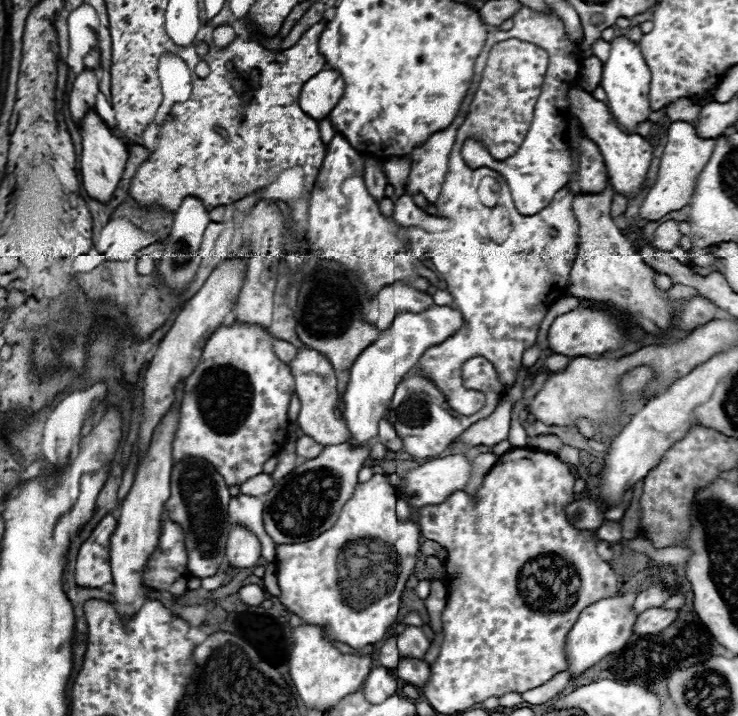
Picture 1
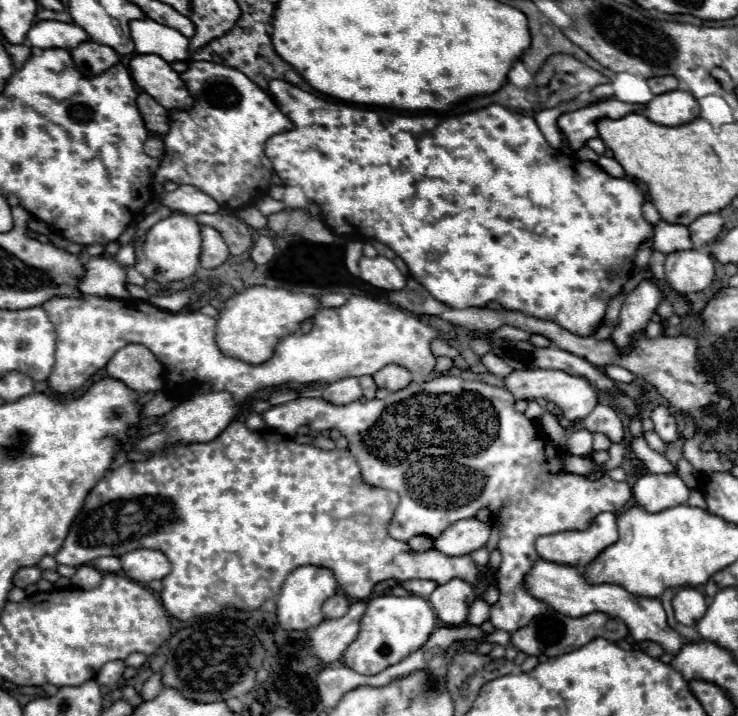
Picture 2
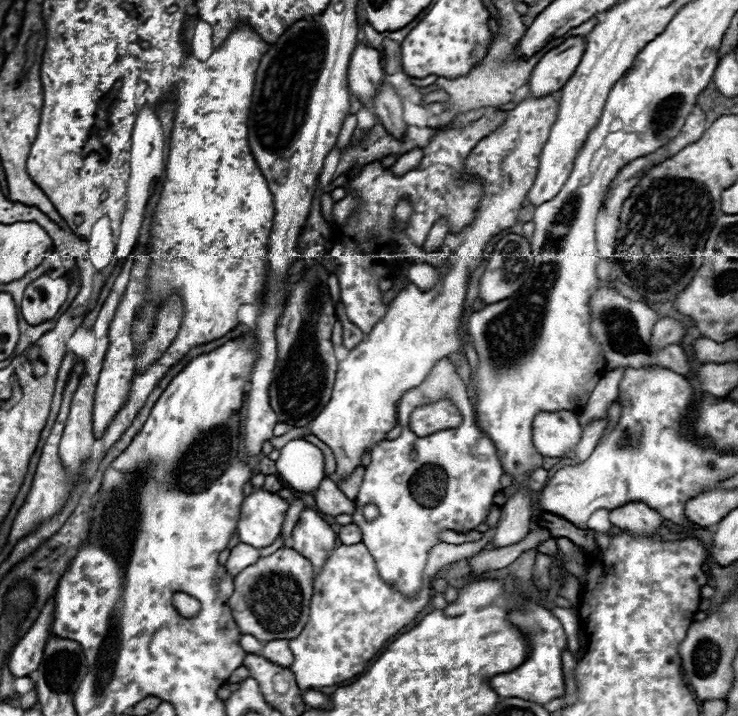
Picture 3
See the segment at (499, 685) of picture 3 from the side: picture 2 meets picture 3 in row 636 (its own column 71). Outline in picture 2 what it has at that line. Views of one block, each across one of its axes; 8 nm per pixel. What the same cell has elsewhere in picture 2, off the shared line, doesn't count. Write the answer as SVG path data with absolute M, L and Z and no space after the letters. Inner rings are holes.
M230 422L226 426L226 430L216 436L212 442L194 442L194 444L170 444L166 446L160 454L154 454L150 460L146 462L126 462L124 466L116 468L116 470L108 470L106 476L92 488L92 492L88 494L88 500L84 502L84 508L80 510L80 514L76 516L64 546L60 548L60 552L54 556L58 560L58 564L66 564L66 566L82 566L92 562L94 558L100 556L122 556L128 552L128 548L154 548L154 550L162 550L170 564L172 564L172 572L168 576L162 578L164 590L160 594L164 608L168 610L170 616L178 618L178 620L192 620L196 616L202 614L216 614L222 608L238 608L238 610L252 610L252 608L260 608L264 604L264 600L274 598L280 594L280 588L286 580L286 576L298 568L298 566L306 566L306 564L314 564L314 566L324 566L324 568L332 568L334 576L340 584L340 590L350 596L352 600L366 600L374 588L374 584L382 582L382 580L412 580L412 578L424 578L424 580L434 580L436 584L446 584L452 578L462 578L470 584L480 582L482 578L482 570L478 568L478 564L472 560L470 554L466 556L446 556L442 552L438 552L436 548L424 550L424 552L412 552L412 548L406 542L394 540L388 534L388 522L394 516L394 510L398 506L398 494L392 490L384 490L384 488L372 488L362 480L360 474L360 466L356 462L356 458L352 456L350 450L320 450L314 444L298 444L286 436L268 432L268 430L258 430L252 432L246 428L244 422Z

